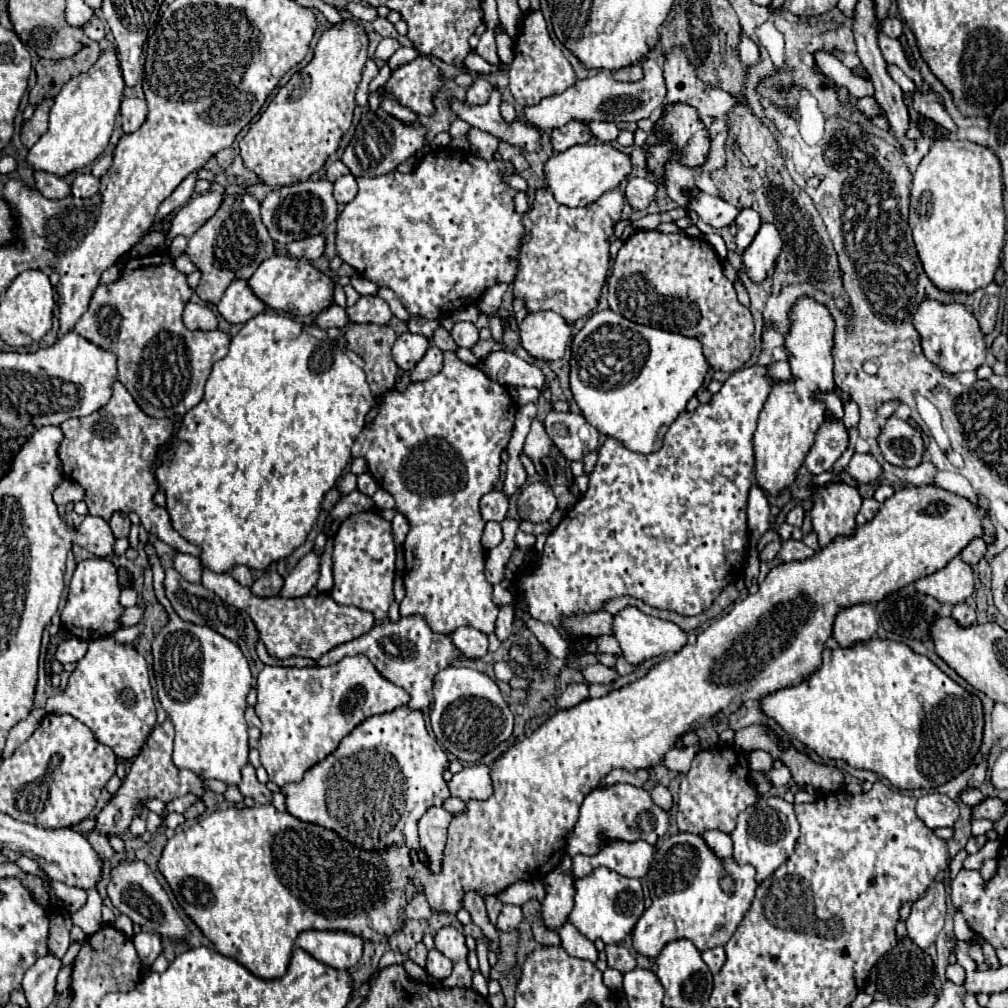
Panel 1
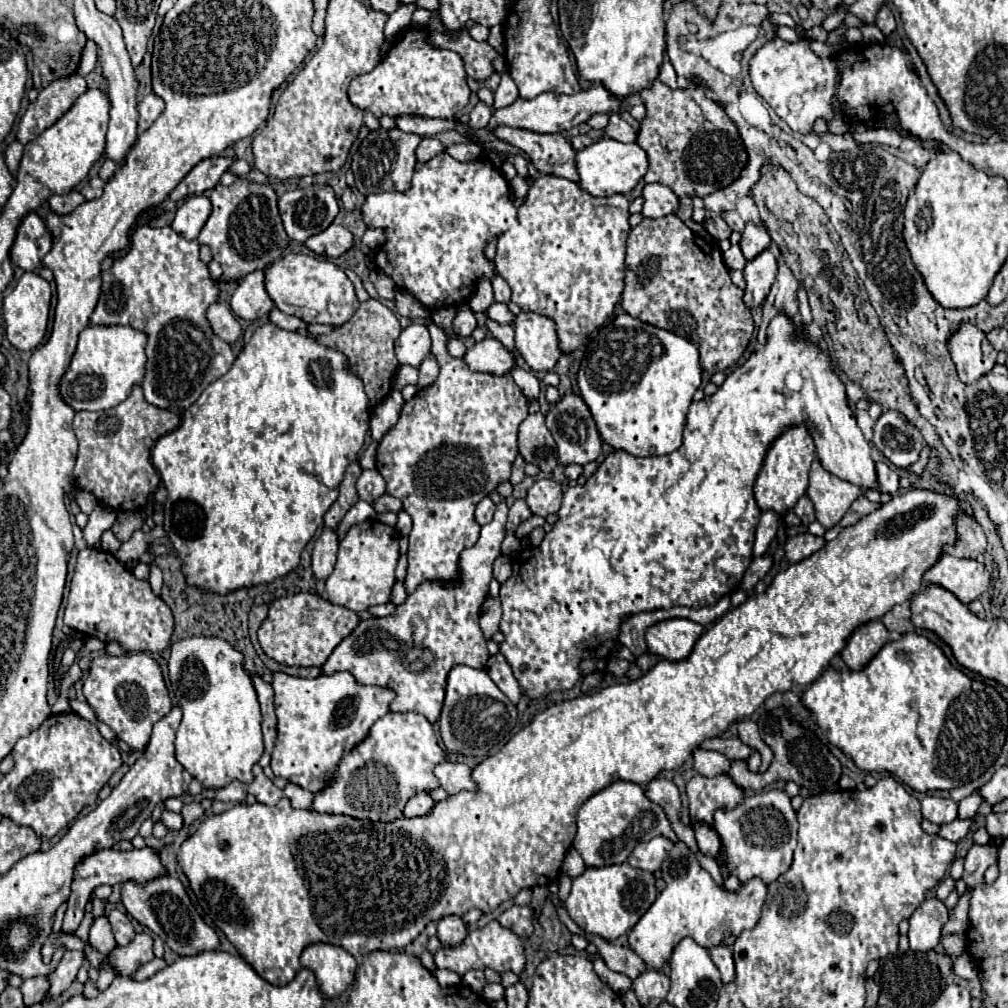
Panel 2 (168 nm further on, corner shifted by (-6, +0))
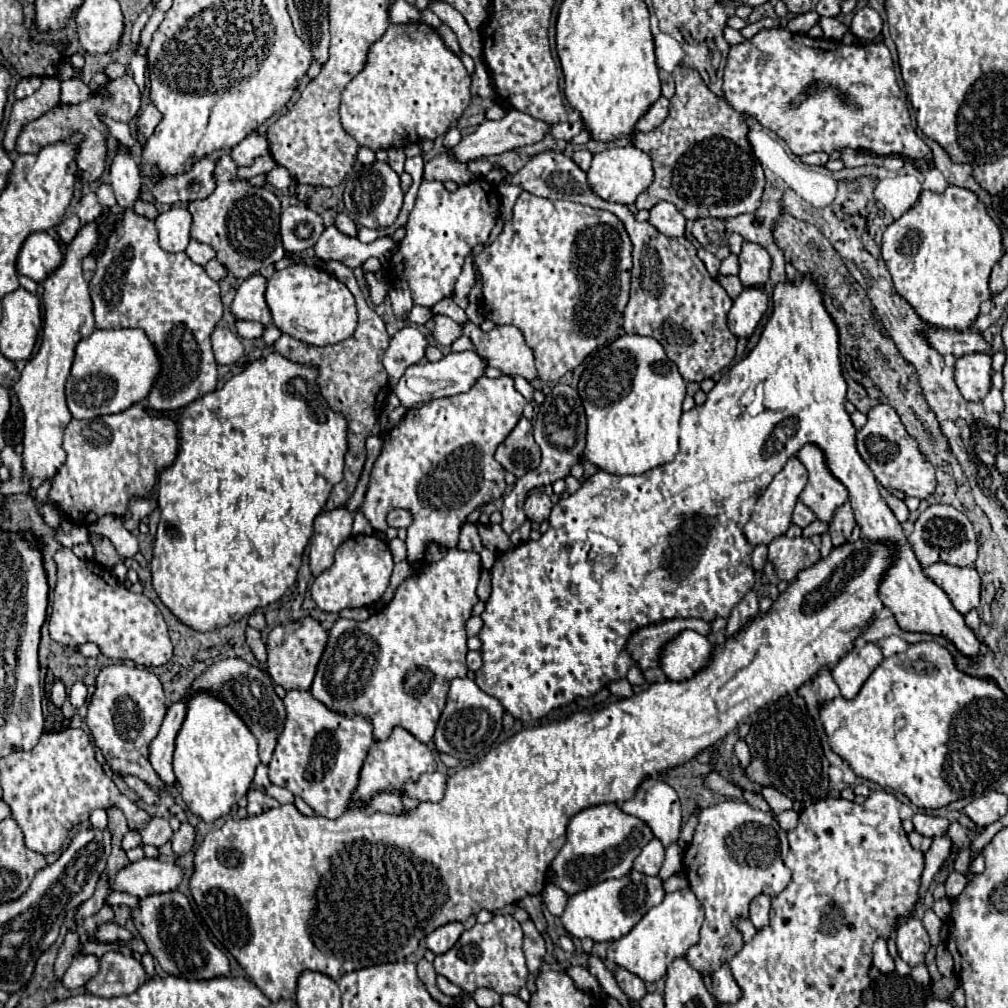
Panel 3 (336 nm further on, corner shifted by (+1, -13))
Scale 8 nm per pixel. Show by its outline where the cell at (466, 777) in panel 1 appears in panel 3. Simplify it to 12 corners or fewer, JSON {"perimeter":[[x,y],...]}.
{"perimeter":[[421,774],[419,782],[407,782],[403,794],[439,802],[445,794],[447,776]]}

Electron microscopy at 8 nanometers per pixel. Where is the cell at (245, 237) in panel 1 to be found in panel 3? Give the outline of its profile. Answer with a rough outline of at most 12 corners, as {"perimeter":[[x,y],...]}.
{"perimeter":[[223,156],[215,192],[189,202],[191,238],[229,276],[247,278],[285,256],[281,204],[233,182]]}

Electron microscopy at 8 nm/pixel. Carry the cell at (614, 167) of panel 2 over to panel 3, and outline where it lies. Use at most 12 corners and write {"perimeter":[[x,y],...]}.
{"perimeter":[[635,146],[593,156],[589,188],[631,206],[653,182],[651,160]]}

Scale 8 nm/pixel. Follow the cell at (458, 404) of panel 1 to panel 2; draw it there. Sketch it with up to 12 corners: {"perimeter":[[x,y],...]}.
{"perimeter":[[428,325],[436,381],[378,447],[412,517],[406,591],[458,579],[528,397]]}

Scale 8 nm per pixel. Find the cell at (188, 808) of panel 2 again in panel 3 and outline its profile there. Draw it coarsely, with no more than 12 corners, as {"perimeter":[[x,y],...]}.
{"perimeter":[[183,822],[173,834],[171,844],[177,856],[191,850],[195,828]]}

